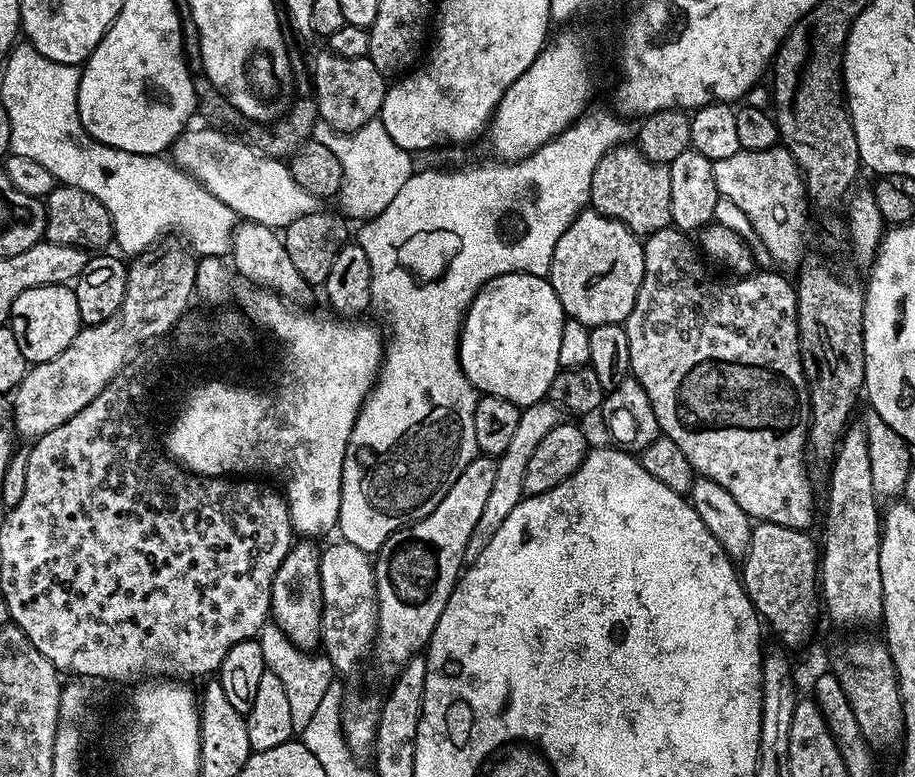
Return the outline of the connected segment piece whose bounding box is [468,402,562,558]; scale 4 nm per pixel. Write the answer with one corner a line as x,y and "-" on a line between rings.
551,402
531,404
529,408
521,411
518,418
518,427
511,438
510,446
506,446
504,453
496,460
494,487
490,489
490,495
486,498
486,506
482,506
482,514
470,534
469,557
475,558
478,554
482,554
482,550
486,550
486,542
490,542
490,538
494,538
494,534
498,534
498,526
502,526
502,522
506,522
510,510
514,510
514,506
518,506
518,502
524,499
526,462
530,462
530,454
534,454
538,442
542,442
542,438
546,438
548,431
555,424
561,423
561,420
560,409
554,407

